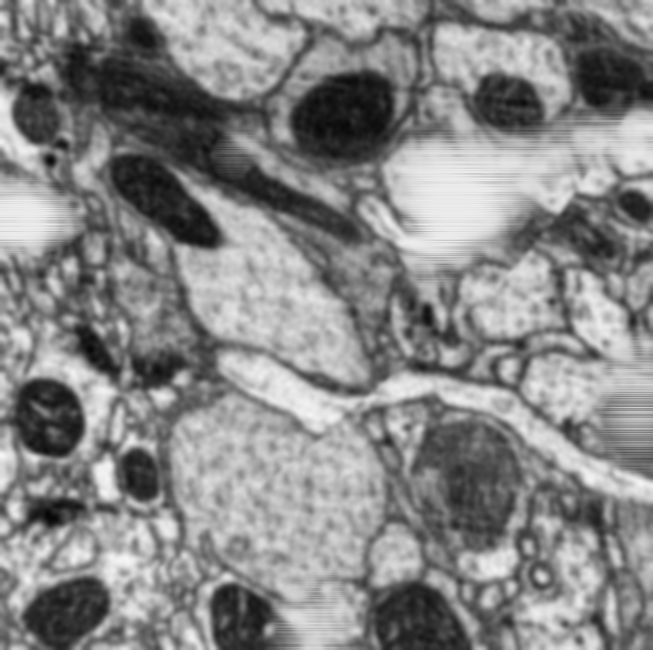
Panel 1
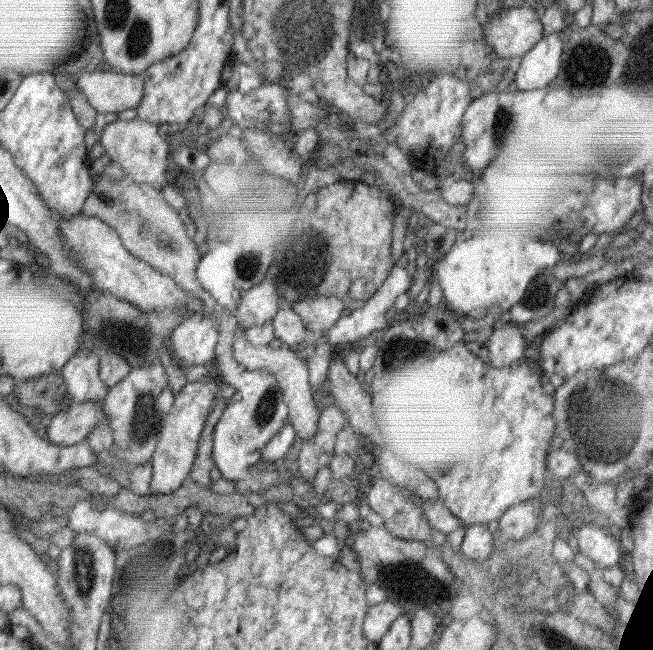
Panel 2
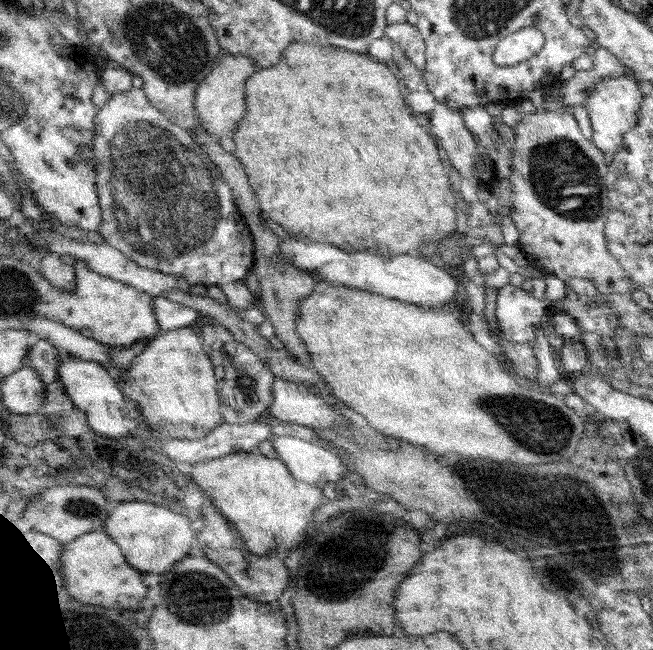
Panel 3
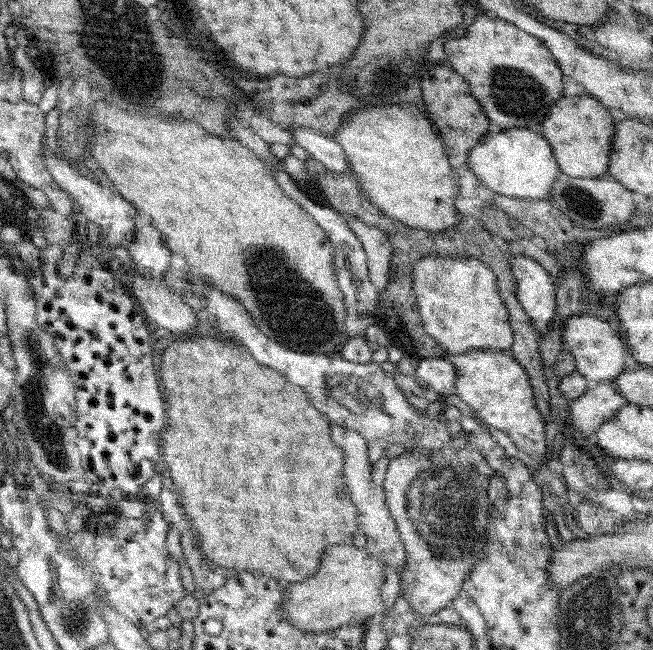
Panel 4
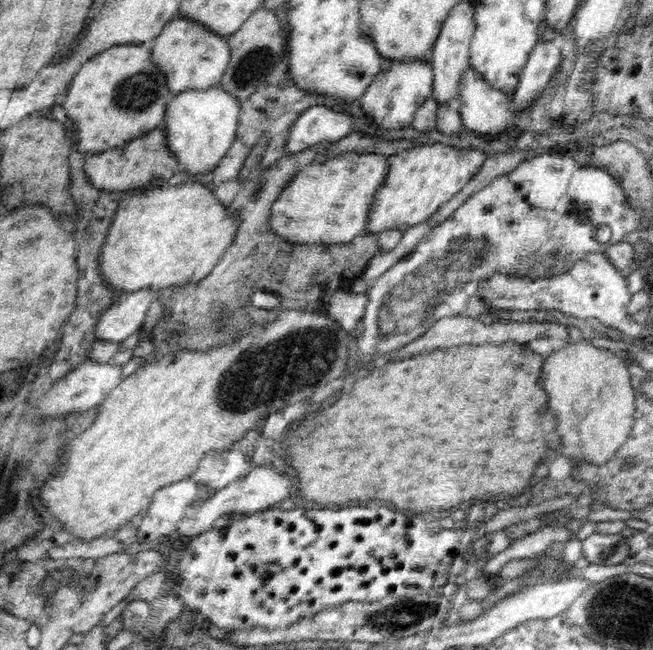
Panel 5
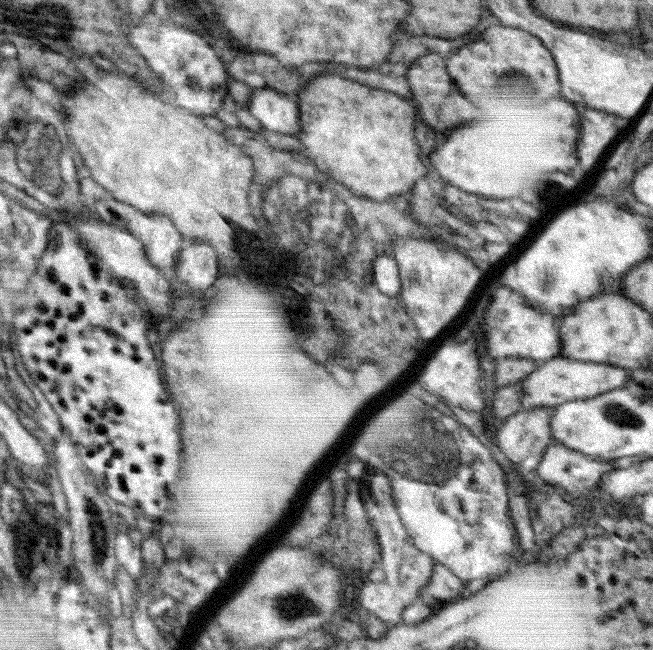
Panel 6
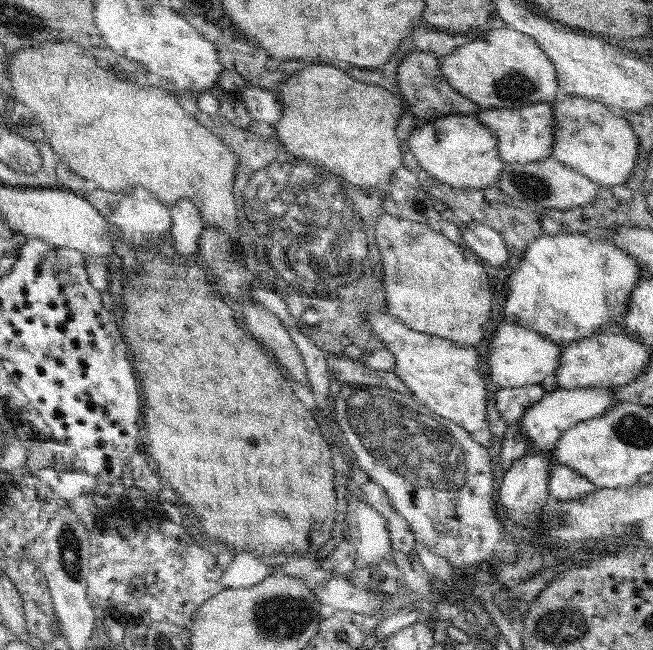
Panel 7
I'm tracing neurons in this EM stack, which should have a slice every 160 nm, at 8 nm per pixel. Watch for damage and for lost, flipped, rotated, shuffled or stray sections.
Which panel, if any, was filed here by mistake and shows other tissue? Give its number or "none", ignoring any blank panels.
2

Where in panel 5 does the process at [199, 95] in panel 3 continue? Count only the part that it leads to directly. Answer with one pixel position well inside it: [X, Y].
[590, 391]

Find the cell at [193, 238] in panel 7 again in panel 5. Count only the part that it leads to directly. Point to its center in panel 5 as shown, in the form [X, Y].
[216, 470]

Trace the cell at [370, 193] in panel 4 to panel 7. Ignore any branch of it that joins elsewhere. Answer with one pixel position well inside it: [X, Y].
[348, 128]

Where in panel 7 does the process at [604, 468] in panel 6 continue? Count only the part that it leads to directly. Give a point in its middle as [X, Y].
[564, 483]

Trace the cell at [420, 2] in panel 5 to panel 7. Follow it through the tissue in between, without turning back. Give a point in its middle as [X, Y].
[611, 359]

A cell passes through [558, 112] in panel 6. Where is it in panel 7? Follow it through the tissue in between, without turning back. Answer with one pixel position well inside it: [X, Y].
[524, 136]

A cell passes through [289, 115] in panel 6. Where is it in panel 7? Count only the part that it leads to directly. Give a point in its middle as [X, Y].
[263, 104]

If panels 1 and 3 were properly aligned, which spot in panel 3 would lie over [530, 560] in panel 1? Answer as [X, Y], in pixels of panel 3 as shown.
[78, 136]

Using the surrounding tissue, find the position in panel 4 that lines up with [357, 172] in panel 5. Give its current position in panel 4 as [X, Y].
[483, 323]

